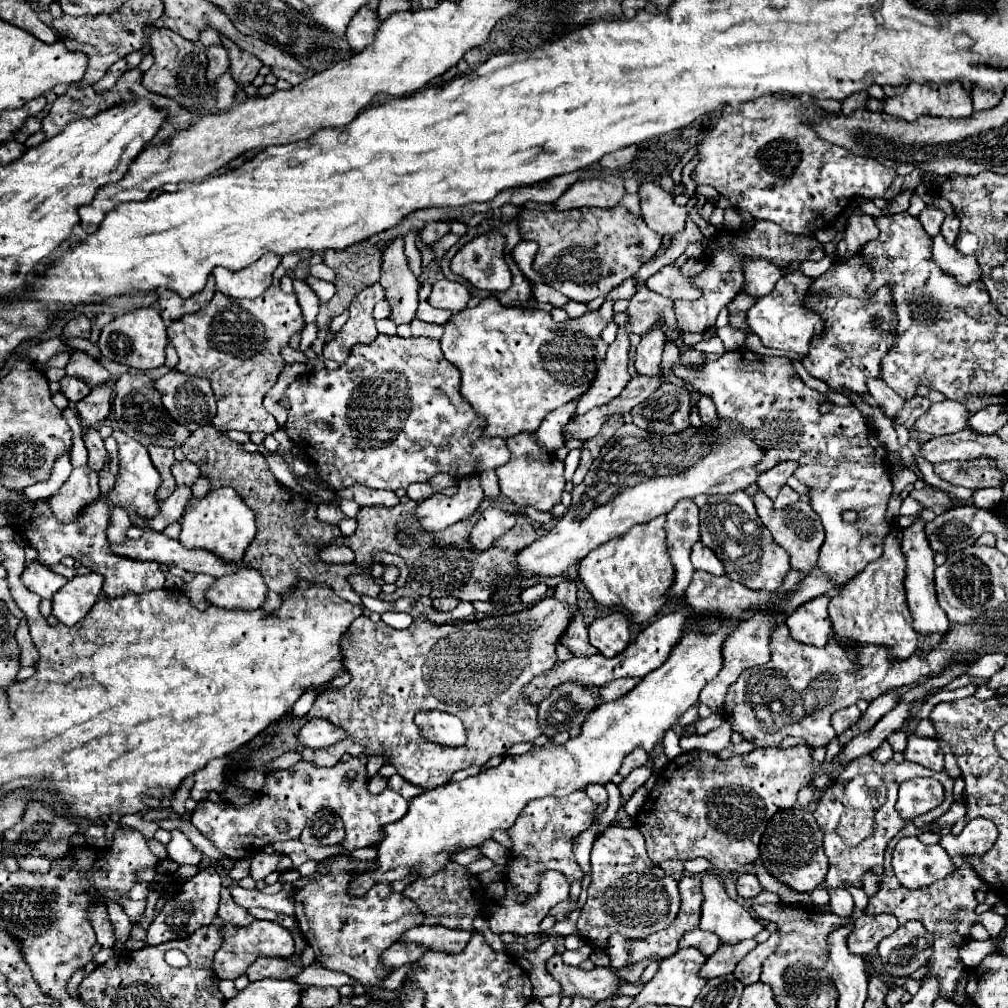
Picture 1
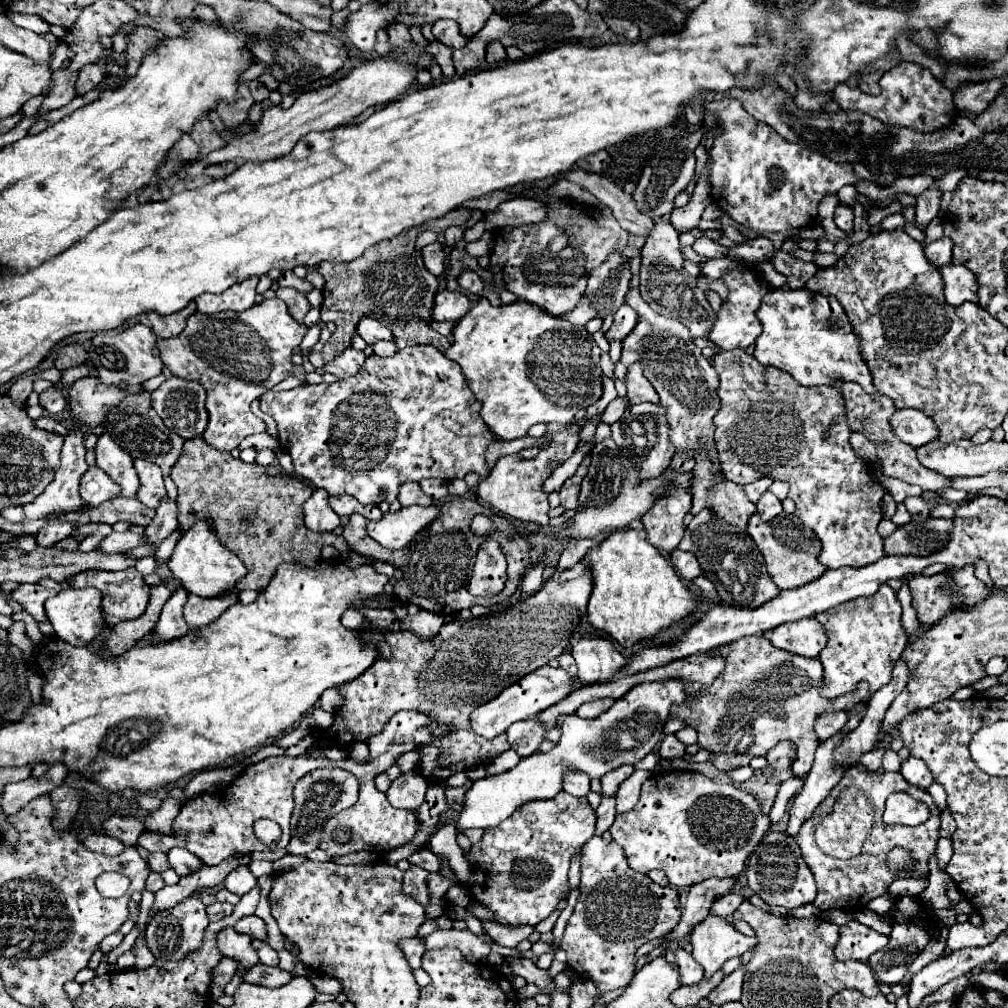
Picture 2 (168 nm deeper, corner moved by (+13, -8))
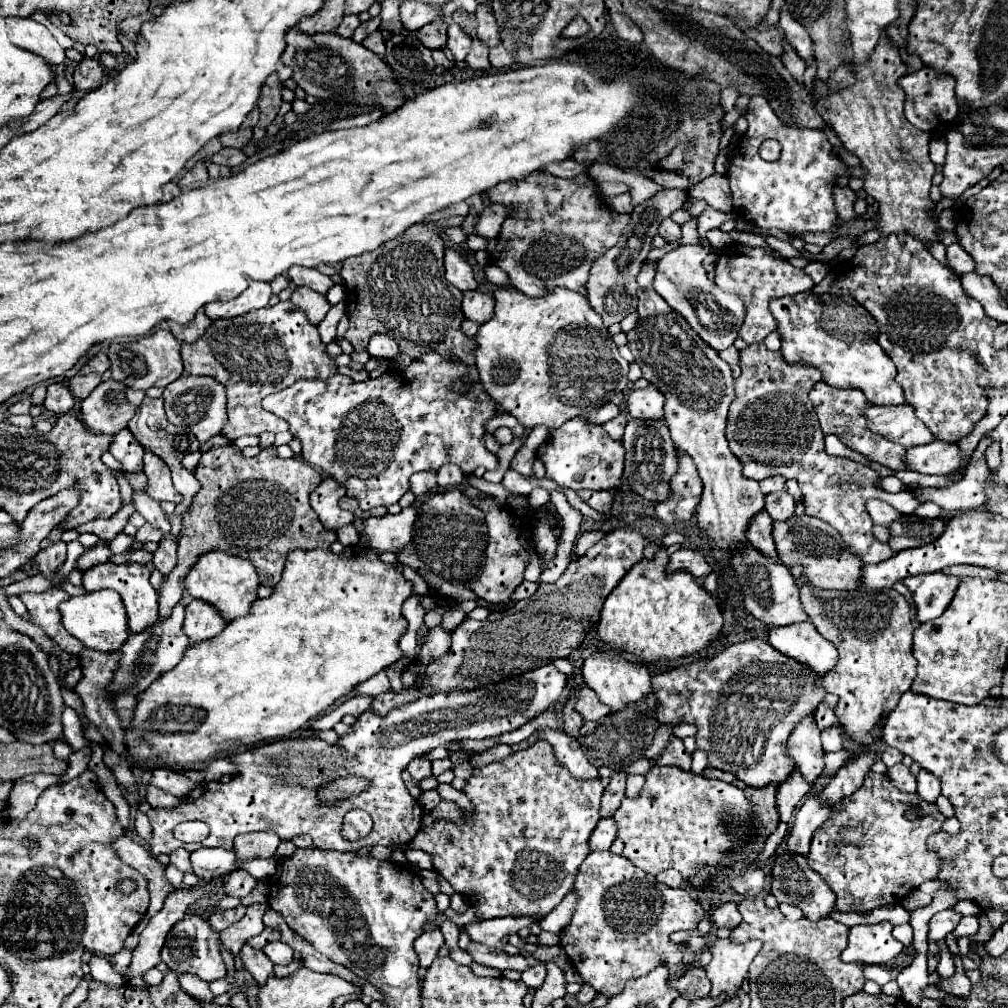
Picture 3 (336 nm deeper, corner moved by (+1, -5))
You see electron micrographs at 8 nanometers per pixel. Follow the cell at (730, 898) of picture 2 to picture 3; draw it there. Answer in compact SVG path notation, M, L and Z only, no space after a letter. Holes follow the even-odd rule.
M726 902L726 904L720 904L714 914L714 924L716 926L738 926L742 922L742 916L738 912L738 904L736 902Z

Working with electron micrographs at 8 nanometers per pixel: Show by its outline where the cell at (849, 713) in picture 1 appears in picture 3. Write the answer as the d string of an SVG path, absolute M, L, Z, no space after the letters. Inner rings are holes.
M826 694L826 698L822 700L822 704L816 710L816 724L820 730L832 728L832 726L842 726L836 718L836 704L838 698L834 698L834 694Z

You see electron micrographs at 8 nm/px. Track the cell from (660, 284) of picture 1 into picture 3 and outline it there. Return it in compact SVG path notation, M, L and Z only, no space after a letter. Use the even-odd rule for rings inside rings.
M676 246L672 252L666 252L656 262L656 278L654 290L676 310L686 322L698 332L698 336L714 346L714 350L724 350L732 346L738 336L738 330L744 320L744 304L736 294L728 294L720 290L712 280L708 280L706 270L702 268L702 260L708 254L704 246Z

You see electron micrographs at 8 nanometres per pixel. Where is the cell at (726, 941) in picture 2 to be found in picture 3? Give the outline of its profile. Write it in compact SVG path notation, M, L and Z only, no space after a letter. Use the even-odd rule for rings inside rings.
M714 938L708 948L712 952L712 960L706 966L706 974L712 982L710 996L720 996L722 992L726 992L728 998L734 996L734 990L742 984L748 974L748 966L760 948L760 940L738 944L732 938Z

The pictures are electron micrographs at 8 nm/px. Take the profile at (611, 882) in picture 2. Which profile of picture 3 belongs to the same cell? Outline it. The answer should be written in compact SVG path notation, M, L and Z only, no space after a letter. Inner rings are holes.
M610 850L588 854L578 870L574 888L578 892L578 908L572 922L560 932L560 944L582 980L594 986L596 992L604 996L620 994L628 980L644 976L660 964L670 966L670 978L696 964L694 952L674 946L668 938L676 930L696 928L704 918L702 906L684 888L660 884L652 874L644 874L628 858Z

